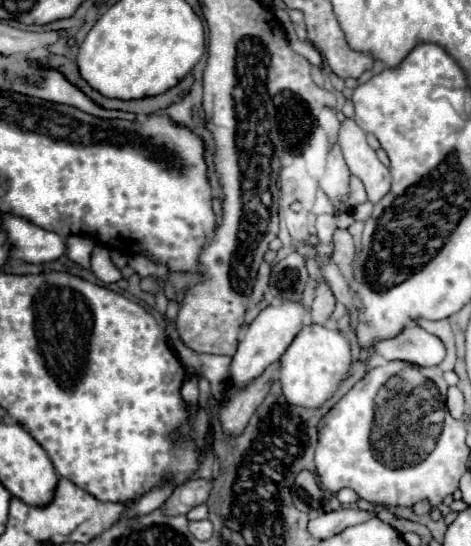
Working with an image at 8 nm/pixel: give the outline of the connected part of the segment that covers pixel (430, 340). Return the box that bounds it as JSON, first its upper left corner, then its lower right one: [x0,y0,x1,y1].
[374,323,446,367]

